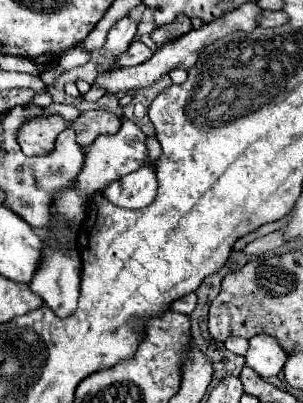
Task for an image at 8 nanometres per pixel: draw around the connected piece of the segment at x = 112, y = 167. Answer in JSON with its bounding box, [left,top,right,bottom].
[77,119,149,197]

